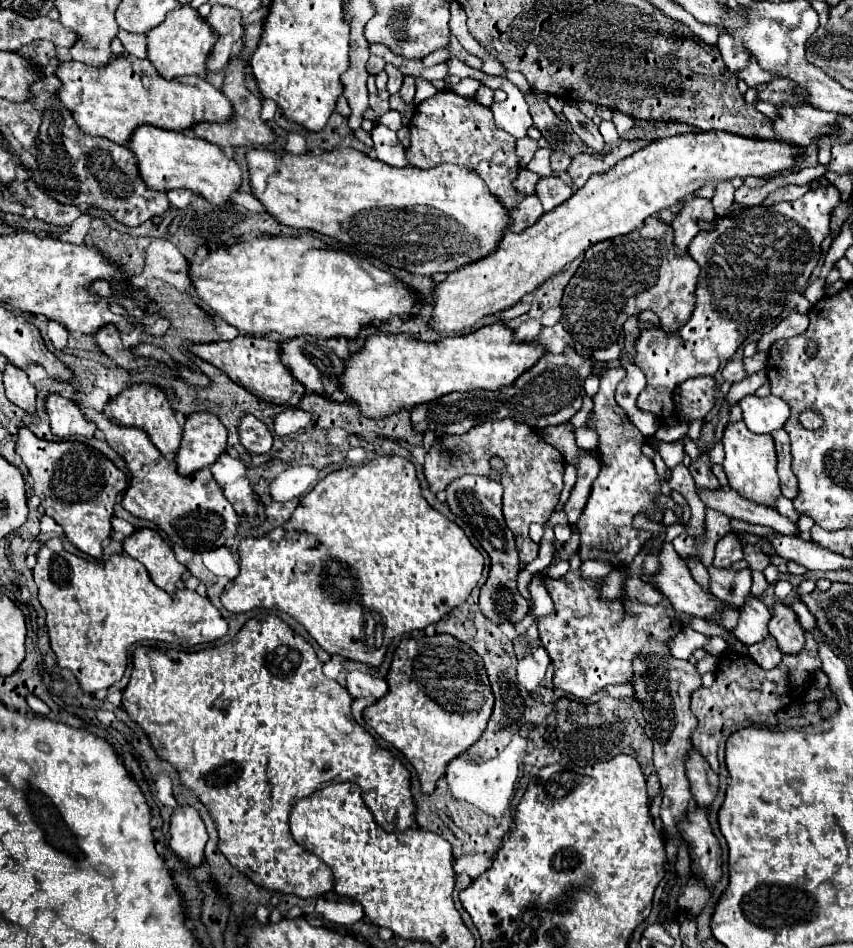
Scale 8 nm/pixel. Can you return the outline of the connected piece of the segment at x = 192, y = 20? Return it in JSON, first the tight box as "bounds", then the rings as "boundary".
{"bounds":[145,6,217,80],"boundary":[[[181,6],[169,12],[169,16],[165,16],[165,20],[157,28],[145,34],[145,38],[147,38],[149,62],[157,68],[157,72],[163,78],[171,80],[171,78],[189,76],[189,74],[201,76],[205,72],[205,58],[209,56],[213,44],[217,42],[217,32],[209,26],[205,18],[199,16],[197,10]]]}

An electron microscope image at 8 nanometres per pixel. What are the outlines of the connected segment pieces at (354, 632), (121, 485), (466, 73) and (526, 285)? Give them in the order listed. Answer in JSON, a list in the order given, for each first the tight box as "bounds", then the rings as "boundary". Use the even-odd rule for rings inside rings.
[{"bounds":[221,456,485,666],"boundary":[[[377,456],[365,466],[345,466],[327,474],[301,498],[297,510],[281,528],[263,538],[243,538],[239,566],[239,576],[221,594],[229,612],[241,614],[251,608],[285,612],[303,624],[329,654],[379,666],[395,636],[423,630],[467,600],[481,580],[485,558],[455,522],[427,504],[415,466],[407,458]]]},{"bounds":[15,428,127,558],"boundary":[[[29,428],[19,430],[15,452],[23,458],[25,466],[29,468],[29,474],[33,478],[33,494],[41,498],[41,506],[45,514],[51,516],[65,530],[65,536],[73,546],[77,546],[79,550],[83,550],[93,558],[101,558],[103,554],[101,544],[111,534],[113,506],[115,506],[117,494],[121,494],[127,488],[127,476],[105,454],[101,454],[93,446],[87,446],[85,442],[77,442],[77,440],[49,442],[49,440],[37,438]]]},{"bounds":[453,58,533,136],"boundary":[[[453,58],[453,74],[460,79],[466,77],[475,78],[481,82],[485,82],[489,88],[501,88],[507,92],[507,100],[505,102],[495,102],[491,106],[495,122],[499,122],[497,126],[505,132],[509,132],[511,136],[527,136],[527,128],[533,124],[531,116],[529,116],[529,106],[525,104],[525,96],[519,92],[519,88],[509,82],[507,78],[497,78],[485,74],[481,70],[474,69],[466,65],[464,62]]]},{"bounds":[429,132,797,334],"boundary":[[[689,132],[655,140],[619,160],[609,172],[591,176],[569,200],[545,212],[521,234],[505,232],[491,256],[457,268],[457,272],[447,272],[445,280],[435,284],[429,326],[441,334],[461,332],[487,314],[515,306],[523,294],[531,294],[589,246],[641,228],[647,216],[687,198],[703,184],[719,184],[735,176],[769,178],[775,172],[791,170],[795,158],[797,152],[791,150],[791,144],[777,138],[759,140],[729,132]]]}]

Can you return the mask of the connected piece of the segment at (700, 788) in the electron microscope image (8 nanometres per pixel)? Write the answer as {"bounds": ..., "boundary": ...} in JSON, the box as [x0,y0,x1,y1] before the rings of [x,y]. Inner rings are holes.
{"bounds":[687,750,719,808],"boundary":[[[693,750],[687,762],[687,778],[691,782],[691,794],[701,808],[709,808],[719,792],[719,778],[707,764],[707,760]]]}

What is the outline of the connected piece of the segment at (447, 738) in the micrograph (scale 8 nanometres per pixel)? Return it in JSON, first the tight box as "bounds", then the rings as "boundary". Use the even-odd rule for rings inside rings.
{"bounds":[363,634,493,794],"boundary":[[[435,634],[431,638],[423,636],[417,640],[415,638],[401,640],[393,654],[393,662],[387,674],[387,684],[389,684],[387,694],[381,700],[377,700],[373,706],[363,710],[363,720],[383,740],[387,740],[397,750],[403,752],[403,756],[415,766],[419,774],[421,792],[431,794],[435,790],[437,780],[445,774],[445,766],[449,764],[449,760],[463,754],[481,738],[485,724],[491,716],[493,694],[485,674],[483,660],[473,648],[459,642],[451,634]]]}

